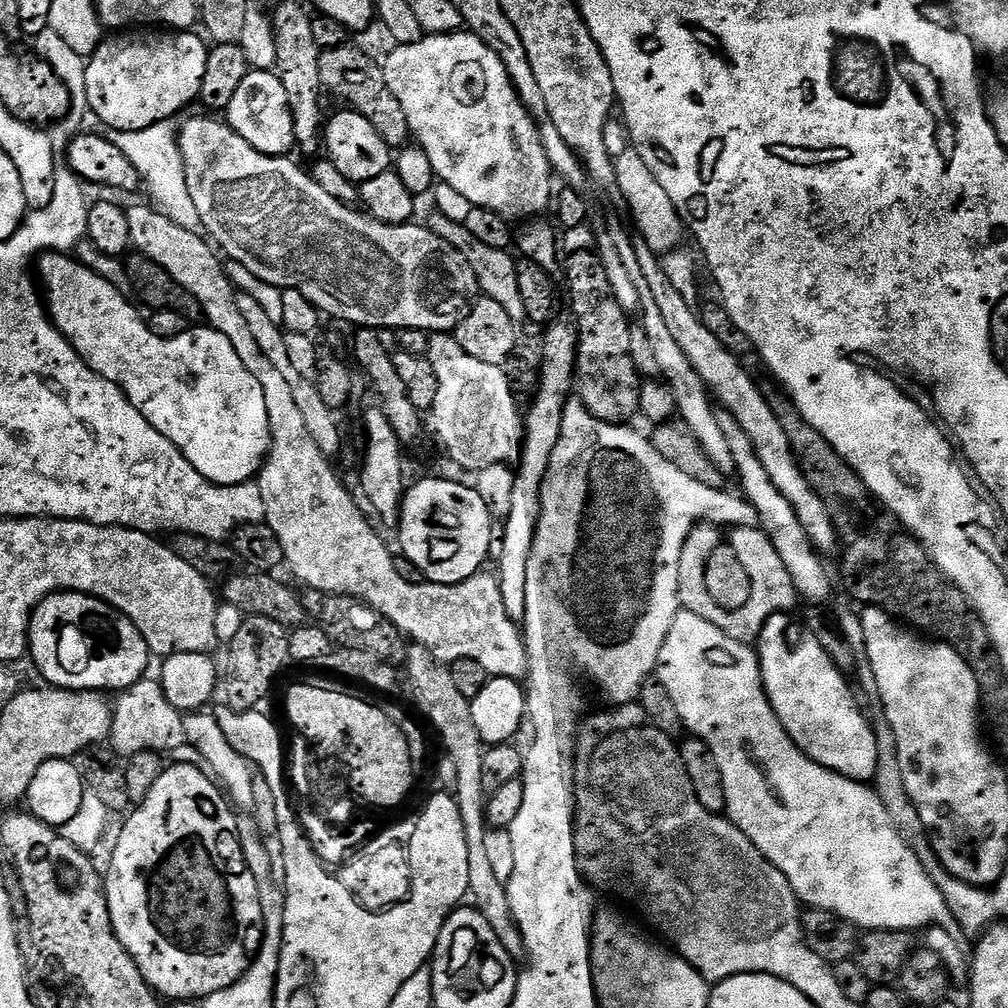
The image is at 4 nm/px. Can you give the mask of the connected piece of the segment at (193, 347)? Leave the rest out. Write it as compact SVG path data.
M45 252L39 257L39 264L40 276L44 279L45 289L43 288L43 291L46 293L46 311L51 316L56 329L70 342L70 346L74 346L76 353L98 375L114 382L114 386L118 386L122 390L122 394L126 394L126 398L134 406L134 410L138 410L138 414L142 414L142 418L146 418L146 422L150 422L150 426L154 426L154 430L158 430L158 434L166 437L184 455L186 462L190 462L190 466L194 466L194 470L198 470L198 474L202 474L202 478L206 478L211 484L234 486L235 484L249 483L259 473L264 459L268 457L268 447L272 445L270 422L266 418L266 397L262 394L262 386L258 386L258 378L254 378L254 374L250 374L250 370L246 370L246 366L242 366L242 358L238 358L234 346L230 346L230 338L226 338L211 326L203 326L204 328L192 326L178 338L163 340L148 329L145 317L143 315L140 317L141 309L129 297L114 290L114 286L110 286L110 282L106 282L106 278L98 278L98 274L91 272L85 264L80 263L79 259L62 252Z

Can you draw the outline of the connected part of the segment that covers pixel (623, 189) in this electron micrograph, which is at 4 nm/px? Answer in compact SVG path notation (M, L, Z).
M630 146L626 154L615 157L615 161L616 185L620 187L619 199L628 203L628 212L644 238L643 245L661 258L669 252L675 252L685 243L686 229L674 202L670 202L670 194L666 194L666 189L658 182L658 178L650 174L650 166L642 162L642 154L638 154L635 148Z

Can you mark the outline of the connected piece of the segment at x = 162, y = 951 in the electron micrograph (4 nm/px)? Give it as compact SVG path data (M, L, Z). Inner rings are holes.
M179 762L173 763L174 766L165 767L164 773L158 778L158 782L154 782L154 786L150 790L150 794L145 800L139 801L136 813L129 818L124 824L124 829L120 832L120 837L116 840L116 849L112 852L112 865L108 868L108 876L106 872L106 879L103 881L104 897L108 899L108 913L112 919L112 928L116 932L116 937L122 942L124 949L134 958L134 962L138 966L138 970L142 974L142 978L152 987L153 992L159 994L161 997L169 996L172 1000L196 1000L199 1001L205 996L214 994L218 990L226 990L234 982L238 982L244 977L244 971L248 969L250 963L250 952L248 956L248 928L252 928L252 932L256 935L256 938L263 937L264 935L264 919L262 918L262 906L260 905L260 899L258 898L258 888L256 886L256 879L254 874L250 874L248 869L248 863L244 857L244 845L241 837L236 837L236 816L233 805L226 799L225 793L218 787L217 781L213 779L207 771L201 770L195 764L182 764Z

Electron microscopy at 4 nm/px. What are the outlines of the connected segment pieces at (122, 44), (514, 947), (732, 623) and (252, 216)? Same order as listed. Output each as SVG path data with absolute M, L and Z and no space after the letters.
M124 30L113 40L108 38L101 39L100 45L93 50L91 56L87 57L85 66L86 78L86 98L88 99L88 108L105 124L105 129L114 132L137 132L138 130L146 130L155 124L162 124L171 121L172 116L176 116L191 100L195 101L199 97L202 90L202 78L206 74L206 58L208 57L209 45L206 43L203 35L195 36L197 33L192 30Z
M413 643L408 648L408 684L412 687L412 696L416 699L418 707L424 711L424 716L436 727L440 740L444 743L447 759L454 762L454 770L458 772L458 786L455 790L458 814L462 816L462 830L466 836L466 855L470 862L470 882L468 883L468 896L477 912L490 922L490 930L498 934L498 942L508 952L519 953L524 947L520 927L514 922L508 890L505 885L494 878L490 862L486 855L487 828L484 818L484 806L486 793L482 786L482 758L485 745L482 743L478 730L472 721L472 706L469 700L462 698L462 694L454 686L452 669L449 665L438 661L430 650L426 650L421 644Z
M701 522L692 529L691 534L686 538L686 542L682 546L682 558L678 558L680 607L699 616L707 616L710 623L718 626L718 630L730 634L730 638L734 638L734 642L752 646L759 641L762 630L771 616L779 612L791 613L793 611L791 608L798 604L794 578L790 578L790 570L786 570L786 566L782 566L782 558L778 558L778 550L774 550L774 542L765 534L763 528L759 526L755 528L733 527L730 545L749 578L749 590L745 604L738 609L710 607L707 582L702 575L700 552L709 554L715 551L722 544L720 532L721 529L717 525Z
M208 119L212 120L188 120L184 125L182 123L179 125L180 153L186 170L186 186L190 190L190 198L194 198L194 207L198 210L198 218L202 218L202 229L215 241L218 248L218 243L220 243L221 249L219 248L219 251L225 257L228 255L229 261L246 266L246 270L250 270L250 274L262 278L262 282L272 284L275 288L281 290L296 288L302 294L306 294L306 298L310 298L310 302L315 304L325 317L337 316L338 319L349 320L352 326L361 328L393 328L395 330L417 328L429 334L448 334L460 325L462 318L466 318L466 314L470 314L478 296L478 281L474 270L470 266L470 262L466 262L466 258L461 252L456 251L442 238L438 238L438 234L434 234L431 228L423 223L416 224L417 222L383 224L373 216L357 210L353 205L338 202L338 198L326 194L326 190L322 190L322 186L318 186L318 182L314 182L312 175L305 169L303 172L292 161L292 158L262 154L258 150L254 150L254 146L250 146L250 142L246 142L246 138L242 138L236 133L227 122L220 121L219 124L216 121L219 119Z

